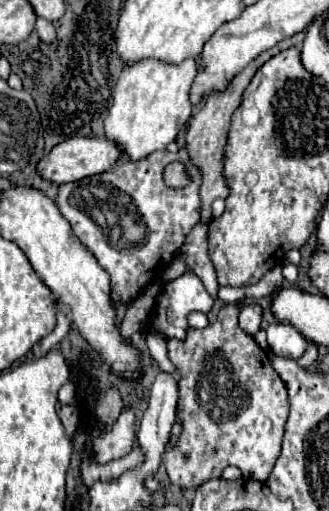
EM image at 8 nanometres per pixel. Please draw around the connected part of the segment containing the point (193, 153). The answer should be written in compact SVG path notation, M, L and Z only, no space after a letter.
M301 32L301 34L295 34L295 36L291 36L291 38L287 38L287 40L283 40L283 42L279 42L277 46L273 46L271 50L265 50L265 52L261 52L241 74L237 74L235 78L233 78L233 82L227 86L227 90L223 92L223 94L213 94L213 96L209 96L207 98L207 102L203 104L203 108L201 108L201 112L199 114L195 114L191 120L189 120L189 128L187 128L187 152L189 152L189 156L191 156L191 162L201 170L201 178L203 178L203 182L201 182L201 192L199 192L199 196L201 196L201 224L209 224L209 220L211 220L211 202L215 200L215 198L227 198L227 194L229 194L229 186L227 186L227 182L225 182L225 178L223 178L223 152L225 152L225 142L227 142L227 132L229 132L229 124L231 124L231 116L233 116L233 112L239 108L239 104L241 104L241 96L243 96L243 90L247 88L247 84L251 82L251 78L255 76L255 72L269 60L269 58L273 58L275 54L279 54L281 50L287 50L287 48L291 48L291 46L299 46L301 42L303 42L303 36L305 36L305 32Z

